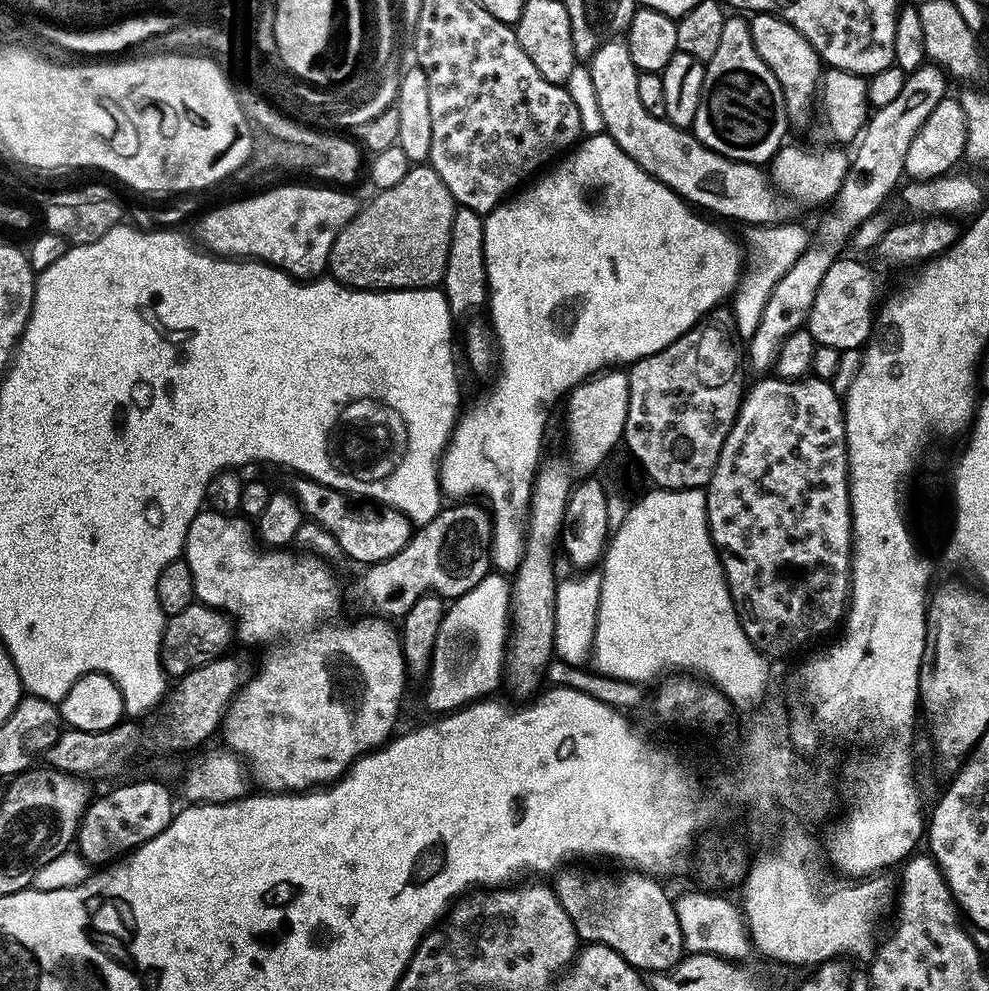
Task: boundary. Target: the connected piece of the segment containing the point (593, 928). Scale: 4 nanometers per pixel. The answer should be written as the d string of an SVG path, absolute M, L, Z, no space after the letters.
M569 870L563 871L555 881L554 887L556 889L556 895L559 901L562 902L562 906L565 907L566 912L570 914L571 921L574 922L575 930L579 934L579 938L583 943L586 944L602 944L607 948L614 949L616 953L622 954L624 958L631 965L634 965L636 969L646 974L655 974L657 972L670 972L677 967L686 958L687 949L685 946L685 936L682 932L682 926L677 916L677 910L675 901L671 899L663 886L655 877L641 872L629 872L630 874L598 874L588 879L580 878L574 872L568 872Z

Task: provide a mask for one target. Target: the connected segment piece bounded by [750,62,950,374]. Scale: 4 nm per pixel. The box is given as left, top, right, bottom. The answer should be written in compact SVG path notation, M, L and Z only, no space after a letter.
M926 62L917 72L911 73L905 79L902 94L898 94L898 98L894 98L890 106L882 106L871 113L868 123L864 125L864 131L855 141L856 153L851 153L846 182L834 201L831 209L833 212L821 222L820 229L815 229L814 241L808 252L798 258L793 269L778 282L777 288L770 295L758 332L750 342L752 364L760 374L767 373L764 371L767 368L769 371L775 365L780 347L784 345L786 338L807 325L819 287L840 254L840 246L851 241L859 227L883 209L880 207L888 195L899 186L900 180L905 179L906 154L910 152L914 138L918 138L918 130L926 126L926 118L930 118L930 114L938 110L942 101L949 99L948 84L950 85L948 73L943 68Z

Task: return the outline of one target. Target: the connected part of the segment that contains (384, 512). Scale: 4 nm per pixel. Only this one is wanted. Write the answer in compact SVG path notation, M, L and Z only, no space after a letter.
M307 478L297 481L297 484L290 488L290 492L296 497L303 515L329 531L338 540L348 560L357 560L358 563L364 564L363 566L384 563L401 554L403 548L412 540L414 525L402 513L383 506L352 508L353 501L343 492L327 488Z

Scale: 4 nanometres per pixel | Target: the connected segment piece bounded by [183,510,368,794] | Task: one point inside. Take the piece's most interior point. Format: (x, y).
(272, 597)

